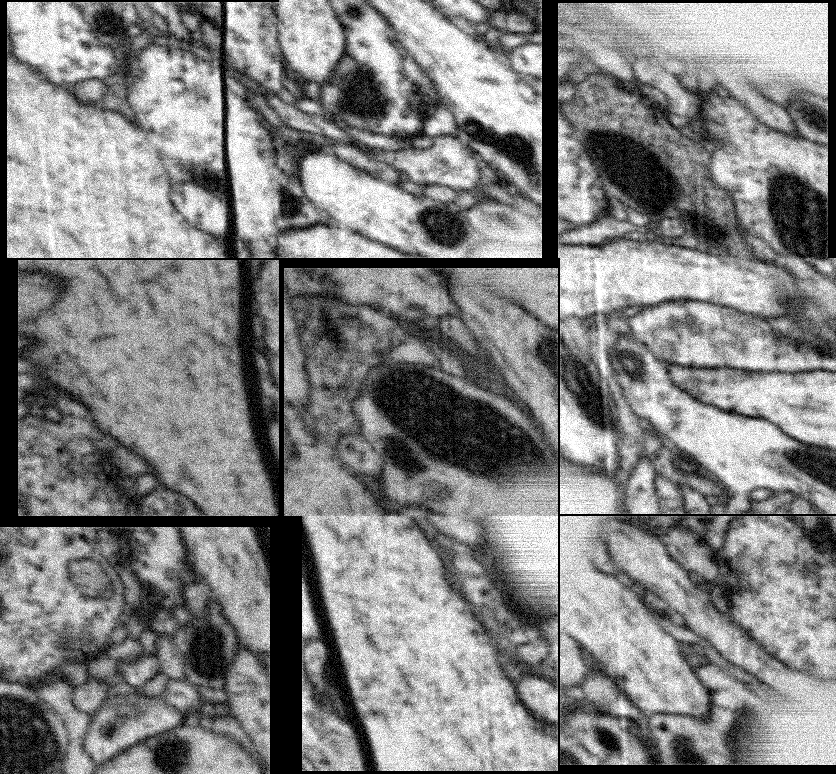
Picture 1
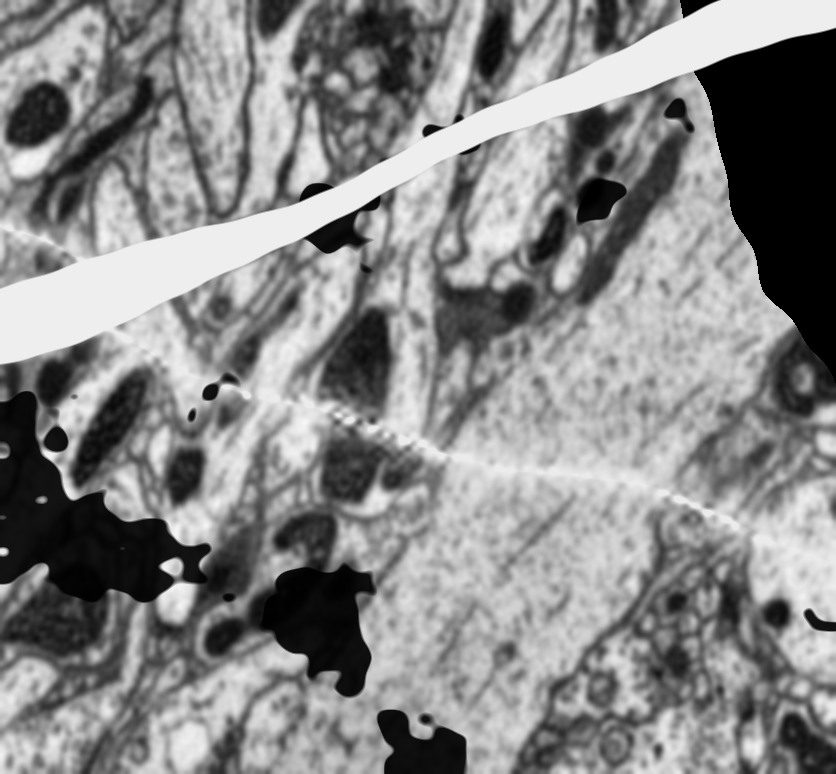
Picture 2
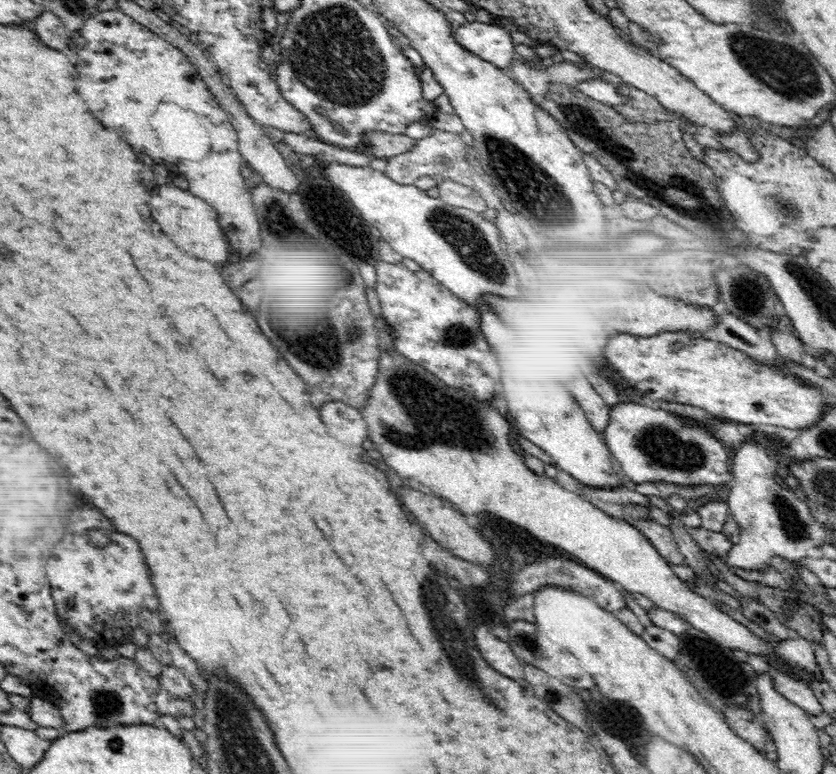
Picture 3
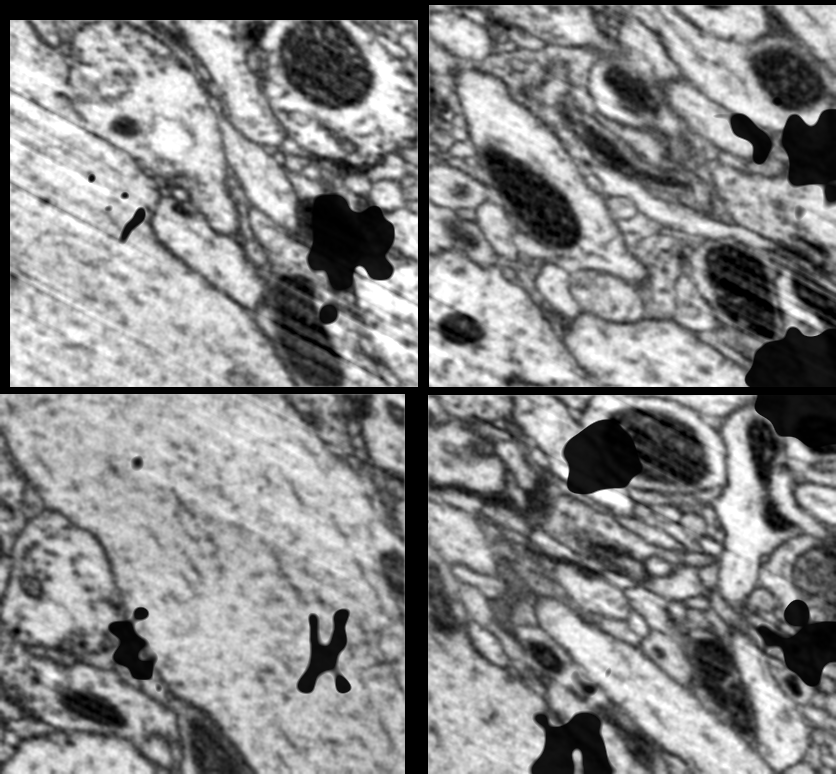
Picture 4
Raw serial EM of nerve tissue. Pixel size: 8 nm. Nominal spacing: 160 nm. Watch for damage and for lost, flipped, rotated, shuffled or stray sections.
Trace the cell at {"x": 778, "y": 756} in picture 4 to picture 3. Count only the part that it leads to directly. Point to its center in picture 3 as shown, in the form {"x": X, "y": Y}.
{"x": 797, "y": 740}

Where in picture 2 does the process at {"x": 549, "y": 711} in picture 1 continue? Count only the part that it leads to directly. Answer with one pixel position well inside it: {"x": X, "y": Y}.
{"x": 565, "y": 272}

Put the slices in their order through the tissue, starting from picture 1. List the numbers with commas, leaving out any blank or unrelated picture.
1, 2, 3, 4

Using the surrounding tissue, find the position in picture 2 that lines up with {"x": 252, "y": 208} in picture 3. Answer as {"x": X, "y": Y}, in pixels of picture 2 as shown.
{"x": 232, "y": 679}

